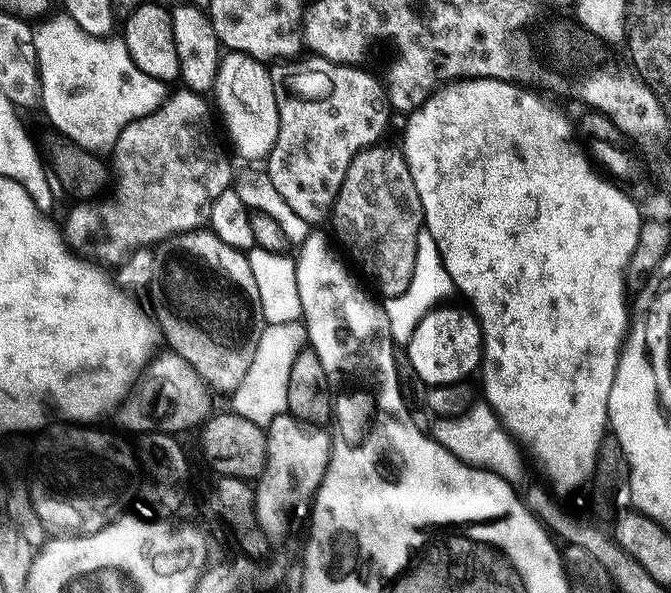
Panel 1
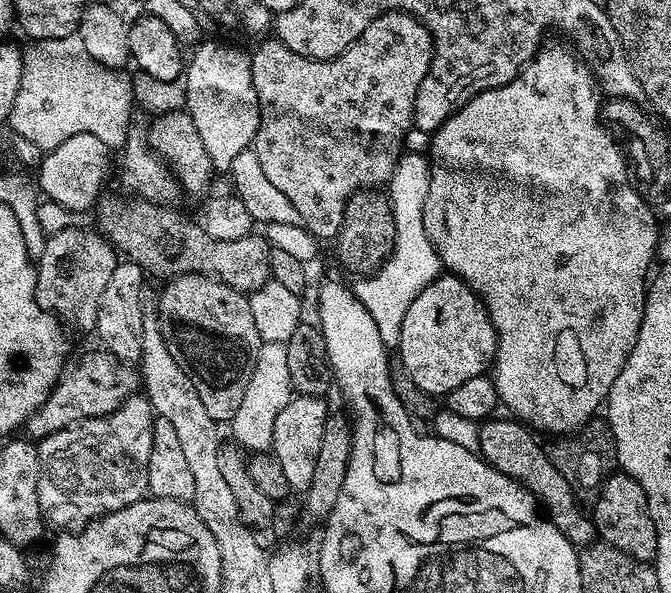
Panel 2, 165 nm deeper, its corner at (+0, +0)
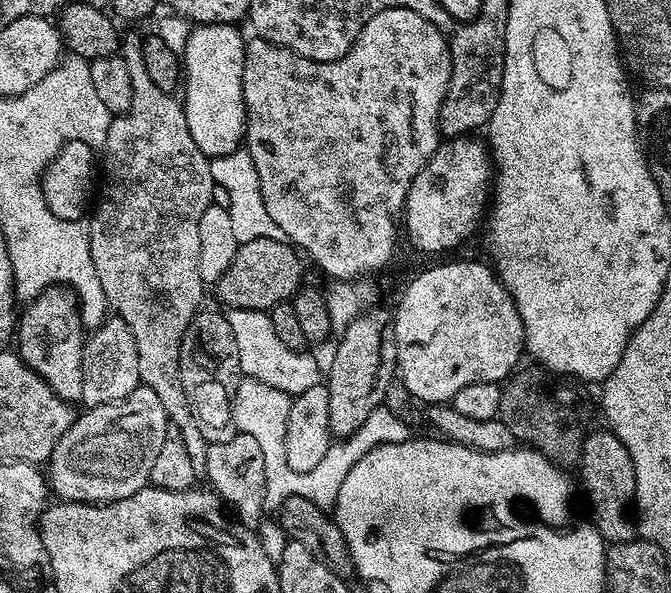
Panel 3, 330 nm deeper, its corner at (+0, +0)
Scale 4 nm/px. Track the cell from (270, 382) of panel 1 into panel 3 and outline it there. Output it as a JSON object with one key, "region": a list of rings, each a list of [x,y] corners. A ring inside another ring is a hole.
{"region":[[[247,378],[241,379],[240,385],[234,390],[232,399],[232,420],[236,423],[236,431],[250,434],[250,438],[254,438],[258,442],[258,447],[262,449],[262,458],[266,465],[266,498],[264,502],[272,510],[279,509],[280,504],[295,496],[308,498],[321,506],[331,505],[335,501],[336,492],[342,486],[346,474],[350,474],[354,462],[358,462],[363,456],[370,454],[370,450],[374,450],[378,446],[401,444],[410,439],[410,429],[401,420],[394,418],[394,414],[390,414],[388,408],[381,406],[374,410],[374,414],[370,414],[370,418],[366,418],[366,422],[362,422],[362,426],[358,426],[354,435],[343,437],[339,442],[333,443],[330,449],[330,462],[325,462],[309,472],[299,472],[292,469],[286,462],[286,418],[290,418],[291,405],[292,397],[288,393],[276,390],[274,386],[268,386],[266,382]]]}

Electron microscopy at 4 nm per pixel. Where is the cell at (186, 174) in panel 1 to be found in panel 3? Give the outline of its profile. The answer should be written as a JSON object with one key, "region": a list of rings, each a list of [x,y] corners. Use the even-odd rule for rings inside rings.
{"region":[[[53,286],[27,301],[25,308],[28,309],[19,313],[14,337],[20,357],[52,387],[54,394],[69,402],[79,401],[83,386],[86,329],[80,320],[76,293],[67,286]]]}

